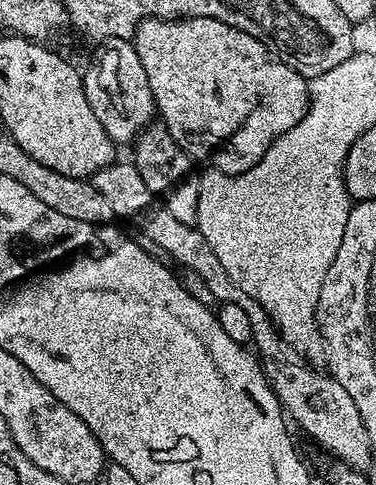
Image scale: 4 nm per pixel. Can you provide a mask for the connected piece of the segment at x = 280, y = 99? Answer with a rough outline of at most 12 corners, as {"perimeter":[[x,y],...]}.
{"perimeter":[[196,16],[133,43],[158,119],[236,176],[305,118],[304,76]]}

